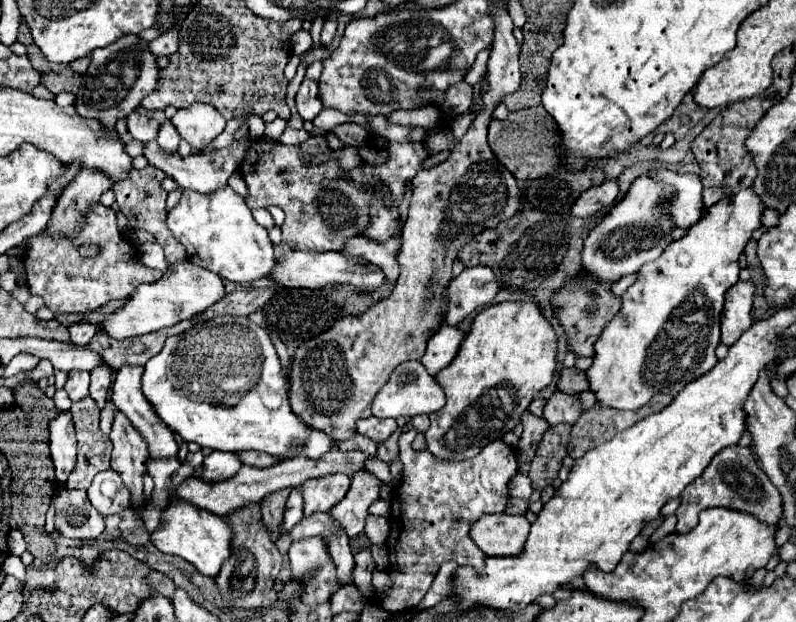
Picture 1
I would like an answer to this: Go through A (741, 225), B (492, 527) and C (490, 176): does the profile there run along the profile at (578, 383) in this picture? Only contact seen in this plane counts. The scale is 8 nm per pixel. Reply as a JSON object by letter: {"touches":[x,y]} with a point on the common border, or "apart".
{"A":{"touches":[586,380]},"B":"apart","C":"apart"}

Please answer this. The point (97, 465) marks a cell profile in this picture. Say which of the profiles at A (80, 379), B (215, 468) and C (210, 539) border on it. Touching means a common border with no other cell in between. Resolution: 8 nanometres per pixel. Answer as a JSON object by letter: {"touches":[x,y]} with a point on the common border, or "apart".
{"A":{"touches":[80,399]},"B":"apart","C":"apart"}

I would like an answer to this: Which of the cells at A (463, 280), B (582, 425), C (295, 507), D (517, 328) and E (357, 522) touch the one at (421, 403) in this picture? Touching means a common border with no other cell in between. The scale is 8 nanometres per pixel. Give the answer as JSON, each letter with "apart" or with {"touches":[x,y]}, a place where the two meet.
{"A":"apart","B":"apart","C":"apart","D":{"touches":[444,394]},"E":"apart"}

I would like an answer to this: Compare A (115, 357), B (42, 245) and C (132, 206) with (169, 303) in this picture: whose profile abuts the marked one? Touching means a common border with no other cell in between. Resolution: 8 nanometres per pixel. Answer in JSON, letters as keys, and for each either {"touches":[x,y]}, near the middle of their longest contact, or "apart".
{"A":{"touches":[123,339]},"B":{"touches":[145,283]},"C":{"touches":[178,261]}}

